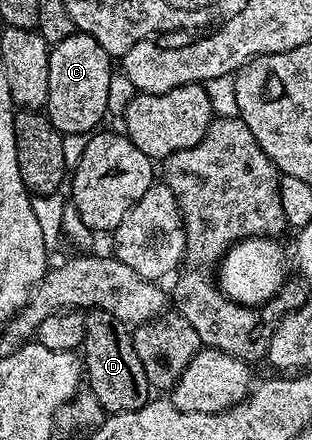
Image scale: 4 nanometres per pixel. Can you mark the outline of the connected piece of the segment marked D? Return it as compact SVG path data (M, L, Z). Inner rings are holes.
M91 310L87 314L81 347L81 366L85 371L86 385L87 382L91 385L88 386L89 393L99 401L108 415L133 412L152 401L153 391L145 376L145 368L141 368L141 360L137 360L131 330L109 312Z

